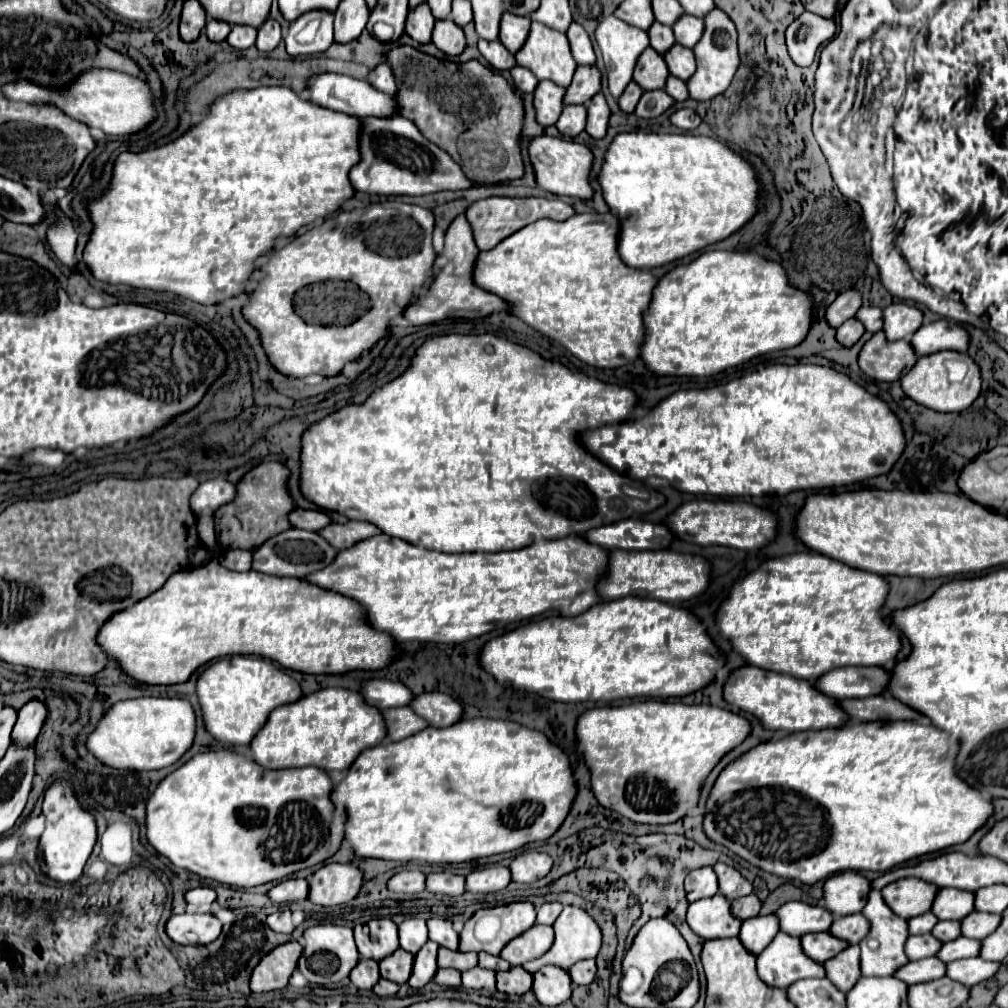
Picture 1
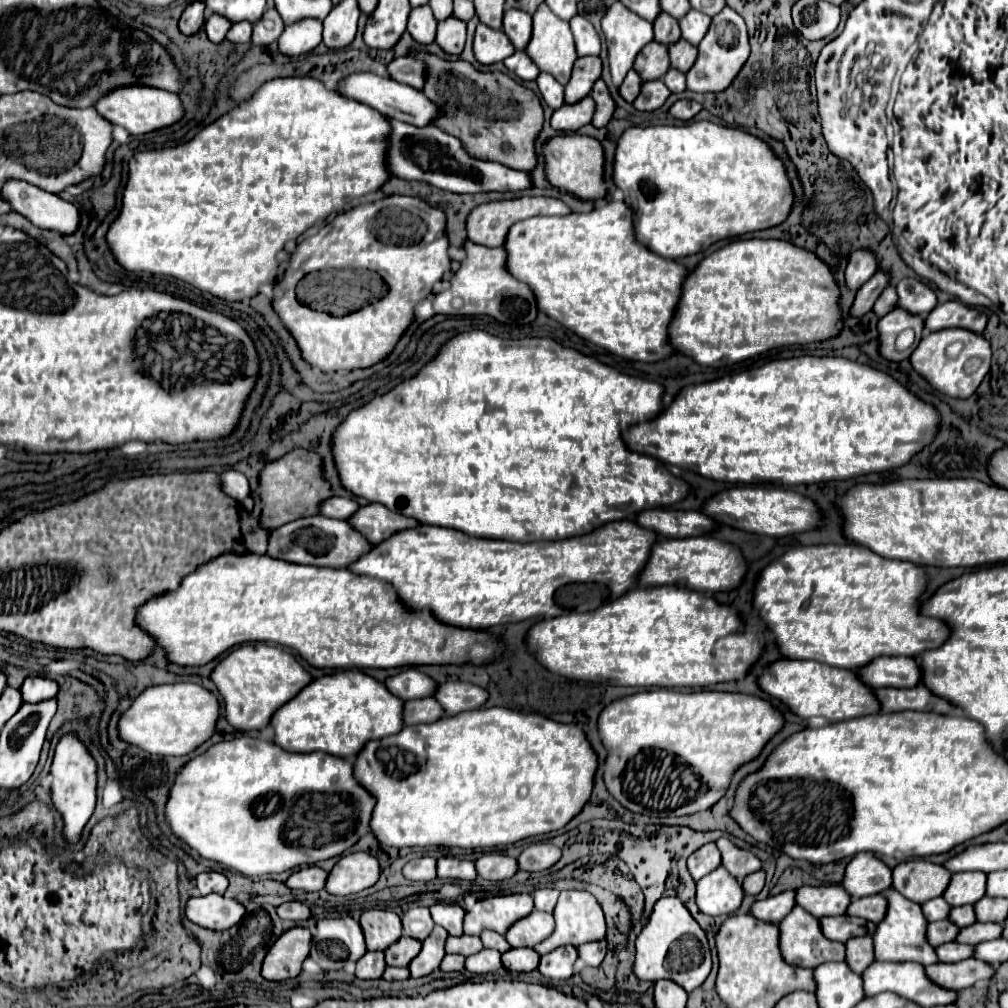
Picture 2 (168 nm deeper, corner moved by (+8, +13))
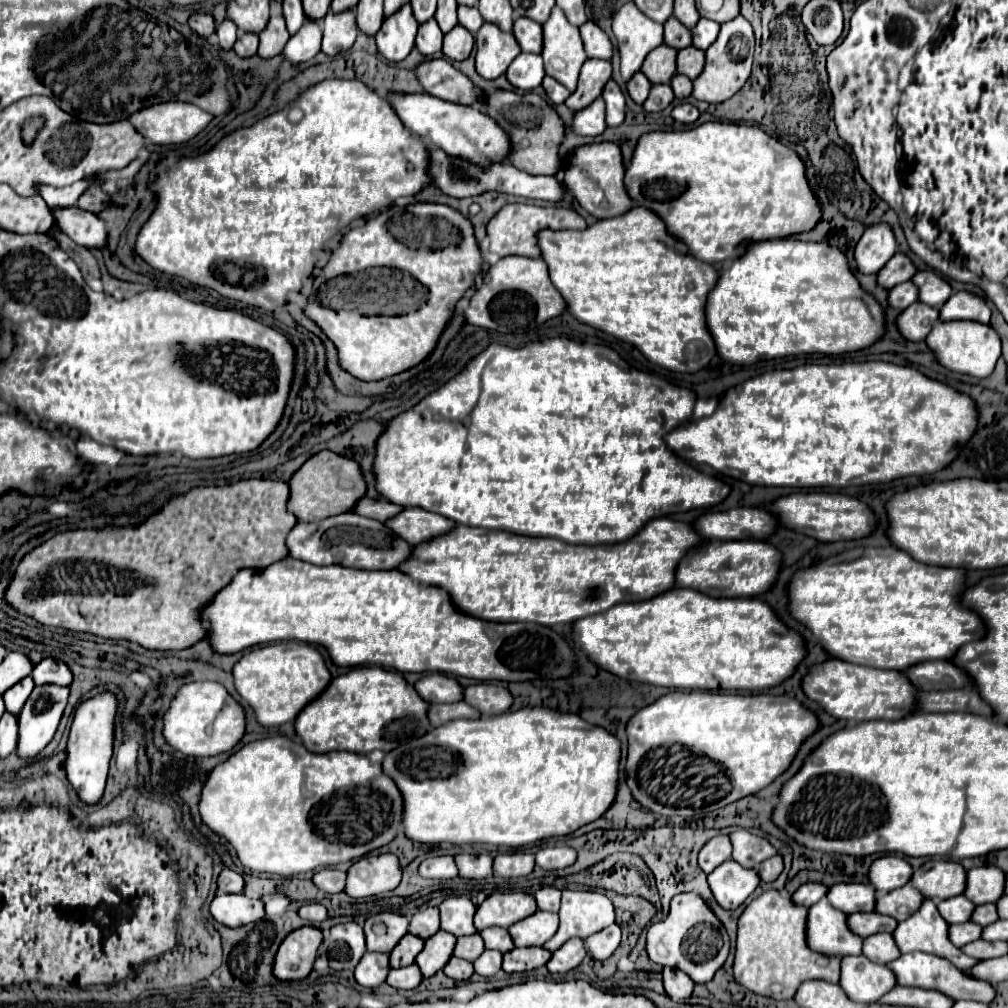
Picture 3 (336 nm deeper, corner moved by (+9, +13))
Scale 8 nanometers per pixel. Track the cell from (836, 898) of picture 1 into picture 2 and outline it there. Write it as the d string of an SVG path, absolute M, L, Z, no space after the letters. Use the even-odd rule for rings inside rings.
M857 854L843 878L843 888L853 896L873 896L891 888L891 868L875 854Z

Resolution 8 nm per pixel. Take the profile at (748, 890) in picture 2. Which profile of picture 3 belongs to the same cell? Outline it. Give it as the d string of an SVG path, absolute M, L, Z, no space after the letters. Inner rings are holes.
M774 856L774 858L768 858L766 862L762 862L762 866L758 868L758 876L762 882L768 882L768 878L778 878L782 868L784 868L782 858Z

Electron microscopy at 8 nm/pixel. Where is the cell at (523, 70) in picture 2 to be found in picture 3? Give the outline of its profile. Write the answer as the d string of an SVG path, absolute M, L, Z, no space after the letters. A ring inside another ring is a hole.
M522 52L512 60L512 64L506 70L506 78L510 80L510 84L520 90L532 90L532 88L540 86L544 76L546 76L546 72L544 72L540 54Z

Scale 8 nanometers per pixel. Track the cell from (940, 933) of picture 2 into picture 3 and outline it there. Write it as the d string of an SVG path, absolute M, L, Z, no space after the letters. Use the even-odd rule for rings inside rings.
M962 922L962 924L950 924L948 926L948 938L958 948L978 940L980 932L982 932L982 926L974 924L974 922Z

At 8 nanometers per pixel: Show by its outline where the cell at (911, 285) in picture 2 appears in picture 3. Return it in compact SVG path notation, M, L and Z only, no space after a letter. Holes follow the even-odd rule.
M932 270L916 272L912 282L918 288L918 302L922 302L922 304L928 304L928 306L940 310L944 306L944 302L950 298L950 284Z

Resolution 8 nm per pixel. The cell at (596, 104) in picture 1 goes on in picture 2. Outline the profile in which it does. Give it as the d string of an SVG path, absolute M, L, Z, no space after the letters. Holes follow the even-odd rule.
M597 80L595 86L593 86L593 100L597 104L597 110L595 110L595 116L593 116L593 126L595 128L603 128L607 126L607 122L613 118L613 112L615 112L615 100L611 98L609 90L607 90L607 84L603 80Z

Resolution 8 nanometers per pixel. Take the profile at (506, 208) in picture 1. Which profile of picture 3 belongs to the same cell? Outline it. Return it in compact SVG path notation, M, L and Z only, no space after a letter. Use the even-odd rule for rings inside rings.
M506 204L486 224L486 234L488 234L488 240L490 240L490 252L494 252L498 256L520 254L520 256L538 258L538 246L534 242L534 234L540 228L552 228L552 230L574 228L574 230L582 230L582 228L586 228L586 222L572 208L554 208L554 206L544 208L544 206L534 206L534 204Z

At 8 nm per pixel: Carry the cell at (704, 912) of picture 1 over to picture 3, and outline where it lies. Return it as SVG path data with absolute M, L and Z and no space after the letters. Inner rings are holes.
M734 860L722 862L708 874L710 890L724 910L736 910L760 884L756 870L746 870Z

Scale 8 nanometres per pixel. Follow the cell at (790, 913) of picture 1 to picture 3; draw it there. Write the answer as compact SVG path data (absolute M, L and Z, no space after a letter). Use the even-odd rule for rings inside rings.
M834 884L826 892L826 900L840 912L872 912L876 892L868 884Z

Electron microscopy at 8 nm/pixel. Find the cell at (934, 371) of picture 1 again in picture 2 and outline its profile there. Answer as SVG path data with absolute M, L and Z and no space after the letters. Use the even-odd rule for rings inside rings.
M939 330L923 336L911 354L911 364L937 390L949 396L969 398L991 368L991 344L981 334L971 334L971 330Z

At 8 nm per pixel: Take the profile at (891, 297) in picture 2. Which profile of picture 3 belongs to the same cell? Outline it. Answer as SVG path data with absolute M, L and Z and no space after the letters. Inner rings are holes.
M904 282L898 284L890 290L888 294L888 306L890 308L898 308L904 310L906 306L910 306L912 302L916 302L916 286L912 282Z

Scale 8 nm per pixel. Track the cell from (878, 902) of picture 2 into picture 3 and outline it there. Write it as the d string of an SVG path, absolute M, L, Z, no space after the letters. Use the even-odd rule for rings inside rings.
M902 886L902 888L896 888L888 894L880 894L876 896L876 906L874 906L874 912L878 914L886 914L898 922L906 920L920 904L922 904L924 896L918 894L914 890L914 886Z

